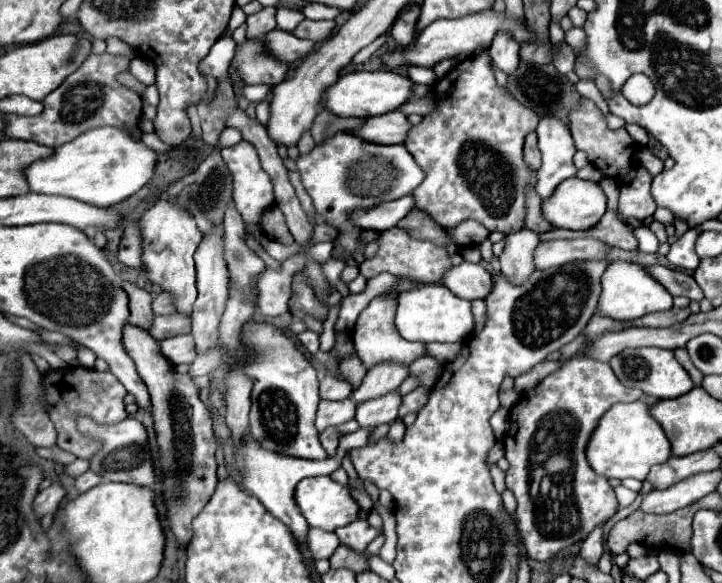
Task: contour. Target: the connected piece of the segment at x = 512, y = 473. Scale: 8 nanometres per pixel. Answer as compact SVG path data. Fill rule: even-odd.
M576 356L512 406L510 430L504 438L504 458L510 462L506 488L512 490L518 502L518 528L528 558L538 562L552 560L568 546L584 542L596 526L616 514L614 488L588 466L584 448L600 416L612 404L632 402L640 396L642 390L620 384L608 364ZM538 476L544 476L540 484Z

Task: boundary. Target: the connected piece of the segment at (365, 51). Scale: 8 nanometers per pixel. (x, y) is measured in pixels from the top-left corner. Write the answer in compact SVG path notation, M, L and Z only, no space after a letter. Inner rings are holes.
M382 34L379 36L372 44L368 45L366 48L363 48L356 56L353 58L351 64L363 64L370 59L370 56L373 55L386 41L387 34Z

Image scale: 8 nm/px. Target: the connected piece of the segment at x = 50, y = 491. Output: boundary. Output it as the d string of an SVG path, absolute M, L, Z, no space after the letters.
M52 484L50 488L42 490L36 500L34 500L34 512L36 516L44 516L44 514L56 514L62 498L64 498L66 490L60 486L60 484Z

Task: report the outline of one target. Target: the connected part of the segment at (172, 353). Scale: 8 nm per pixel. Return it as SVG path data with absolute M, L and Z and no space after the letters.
M178 334L160 342L162 354L172 364L192 364L196 358L196 344L192 342L192 334Z

